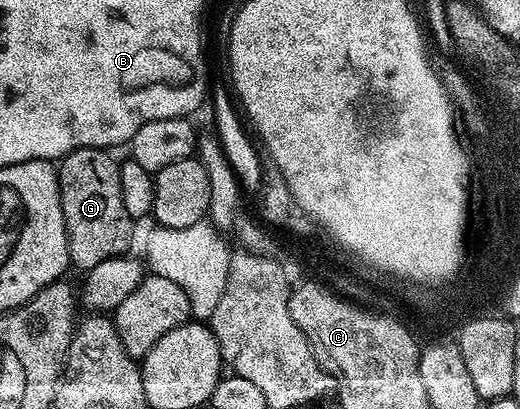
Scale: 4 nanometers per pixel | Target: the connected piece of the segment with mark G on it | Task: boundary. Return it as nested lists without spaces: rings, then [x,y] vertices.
[[[77,148],[74,152],[68,152],[57,168],[65,233],[69,239],[69,258],[74,269],[88,270],[99,266],[99,262],[107,262],[107,258],[124,256],[130,251],[129,239],[133,236],[135,221],[127,214],[123,206],[123,190],[119,190],[121,164],[109,156],[112,155],[103,148]]]

